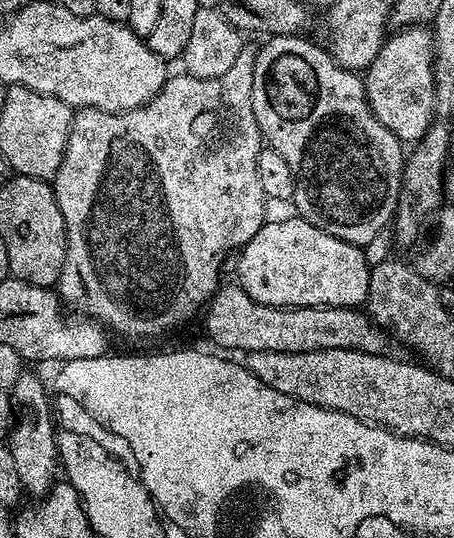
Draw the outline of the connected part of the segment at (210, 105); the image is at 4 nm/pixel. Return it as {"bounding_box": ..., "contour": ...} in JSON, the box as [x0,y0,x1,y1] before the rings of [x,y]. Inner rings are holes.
{"bounding_box":[51,47,267,341],"contour":[[[249,47],[242,48],[239,59],[219,79],[199,79],[187,72],[178,72],[178,77],[170,76],[152,99],[138,109],[125,109],[122,113],[112,113],[106,109],[77,109],[69,128],[69,138],[65,144],[65,154],[56,175],[51,179],[53,194],[59,203],[59,211],[65,224],[65,262],[61,276],[55,286],[62,302],[69,305],[74,314],[86,319],[96,319],[106,330],[141,341],[144,337],[161,337],[168,329],[177,329],[184,321],[200,314],[208,306],[210,299],[219,288],[221,277],[221,256],[228,249],[240,250],[242,245],[253,238],[255,231],[264,227],[267,214],[267,198],[259,183],[257,160],[263,148],[261,128],[257,126],[253,110],[253,68],[257,54]]]}

